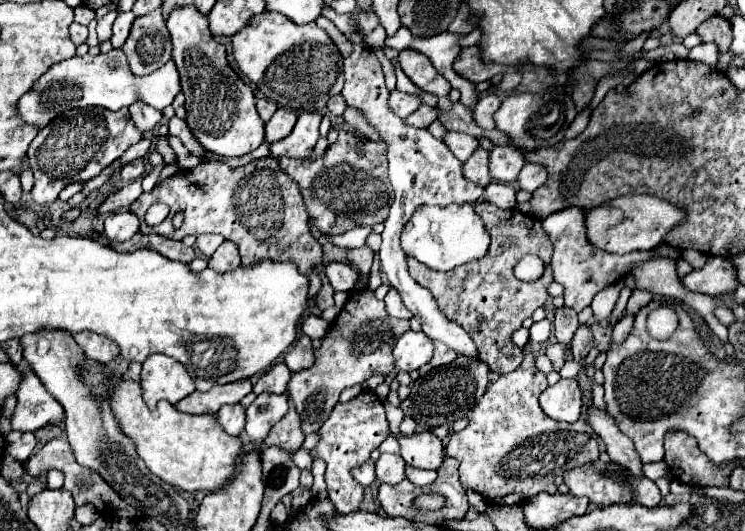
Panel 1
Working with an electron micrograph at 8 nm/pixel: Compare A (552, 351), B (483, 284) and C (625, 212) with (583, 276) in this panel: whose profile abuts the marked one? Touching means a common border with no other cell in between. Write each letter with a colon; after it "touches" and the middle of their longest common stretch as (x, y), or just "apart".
A: apart
B: touches (552, 248)
C: touches (611, 252)

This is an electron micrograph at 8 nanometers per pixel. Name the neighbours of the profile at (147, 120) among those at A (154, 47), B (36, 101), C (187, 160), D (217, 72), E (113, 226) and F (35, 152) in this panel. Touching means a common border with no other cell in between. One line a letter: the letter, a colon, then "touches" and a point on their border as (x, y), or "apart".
A: apart
B: touches (146, 104)
C: apart
D: apart
E: apart
F: touches (134, 123)

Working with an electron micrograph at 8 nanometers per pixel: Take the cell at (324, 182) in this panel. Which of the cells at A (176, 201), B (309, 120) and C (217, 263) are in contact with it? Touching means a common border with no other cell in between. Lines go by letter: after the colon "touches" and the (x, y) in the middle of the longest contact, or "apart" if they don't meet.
A: touches (296, 184)
B: touches (293, 157)
C: apart

